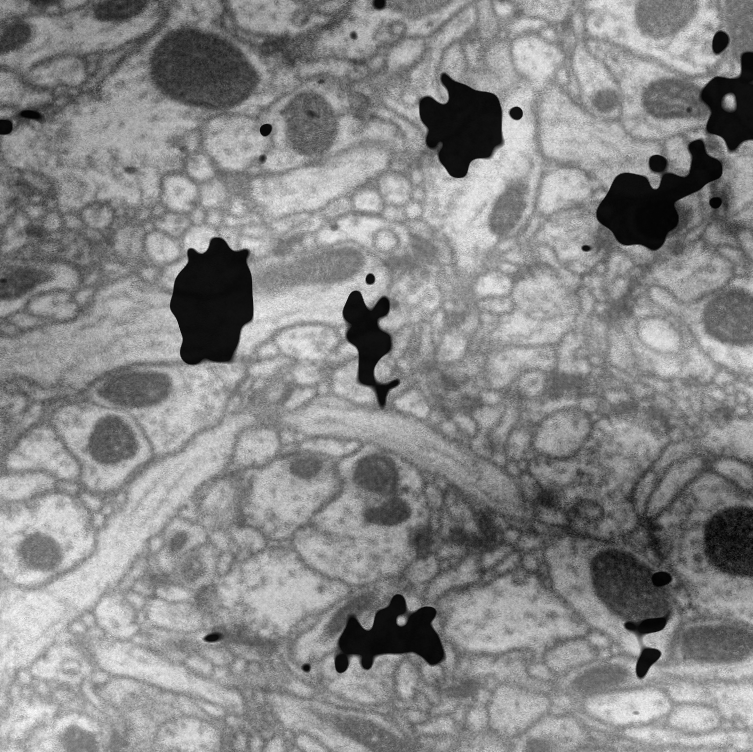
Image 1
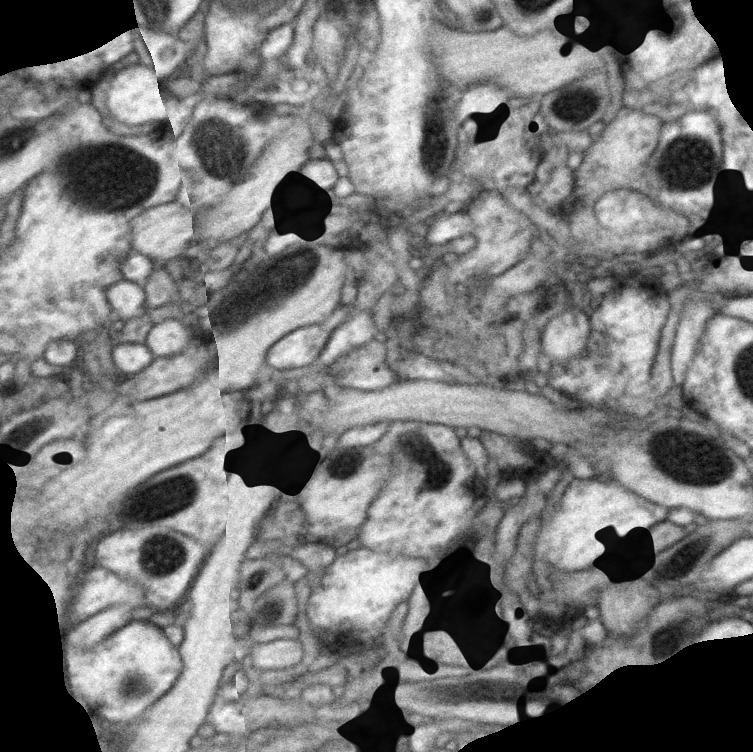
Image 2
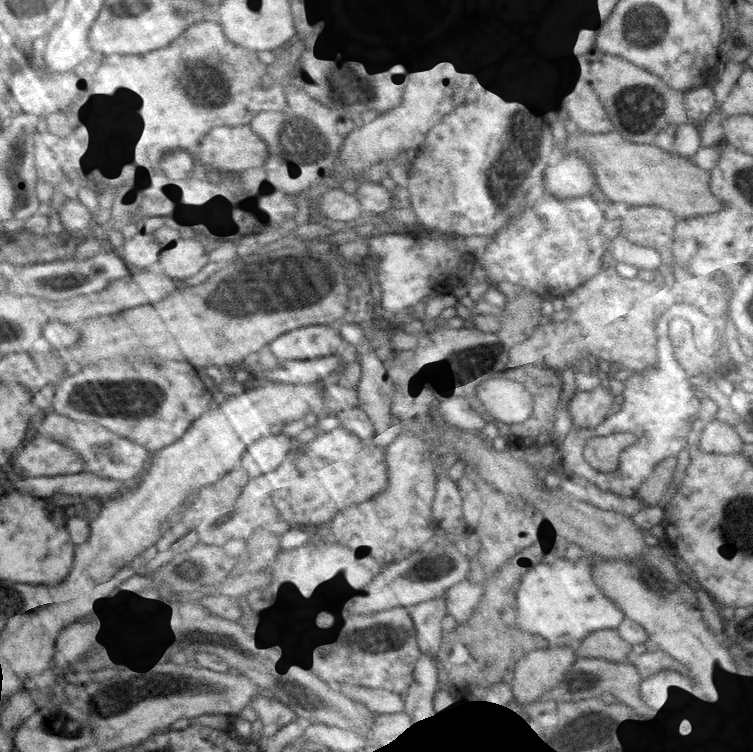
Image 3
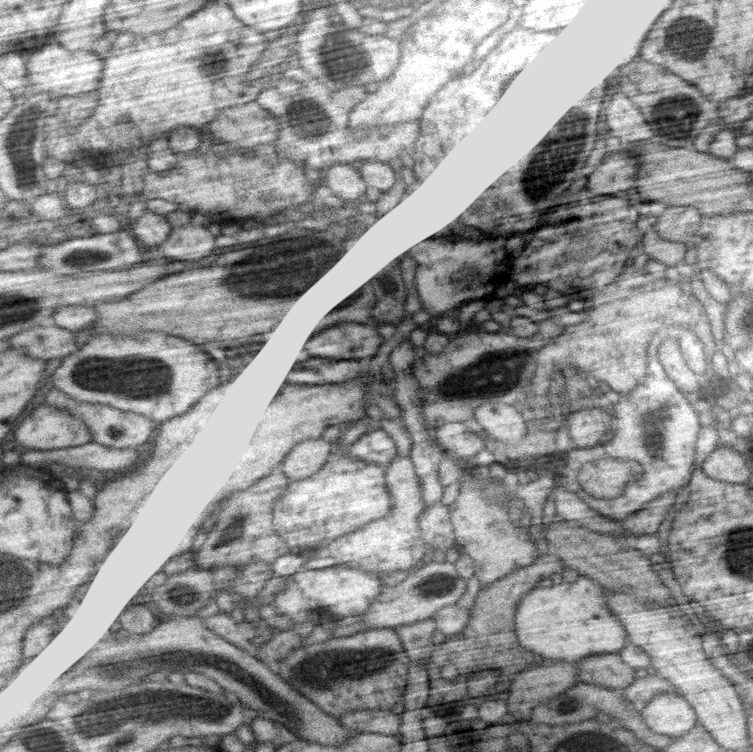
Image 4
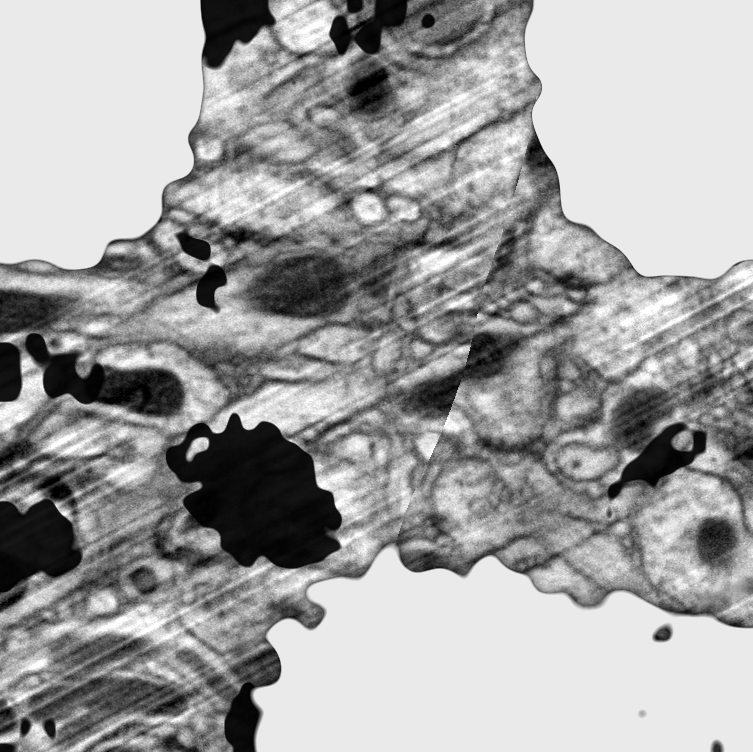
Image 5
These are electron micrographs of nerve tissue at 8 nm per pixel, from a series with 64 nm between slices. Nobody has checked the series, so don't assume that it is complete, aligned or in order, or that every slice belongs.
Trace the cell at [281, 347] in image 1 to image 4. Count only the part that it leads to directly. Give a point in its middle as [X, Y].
[354, 342]

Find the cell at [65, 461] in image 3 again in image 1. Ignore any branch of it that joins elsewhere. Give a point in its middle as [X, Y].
[41, 450]

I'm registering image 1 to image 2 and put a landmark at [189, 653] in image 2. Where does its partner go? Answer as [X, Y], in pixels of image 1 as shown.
[103, 542]

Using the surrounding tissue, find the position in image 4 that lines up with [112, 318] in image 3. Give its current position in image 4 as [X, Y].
[119, 296]

